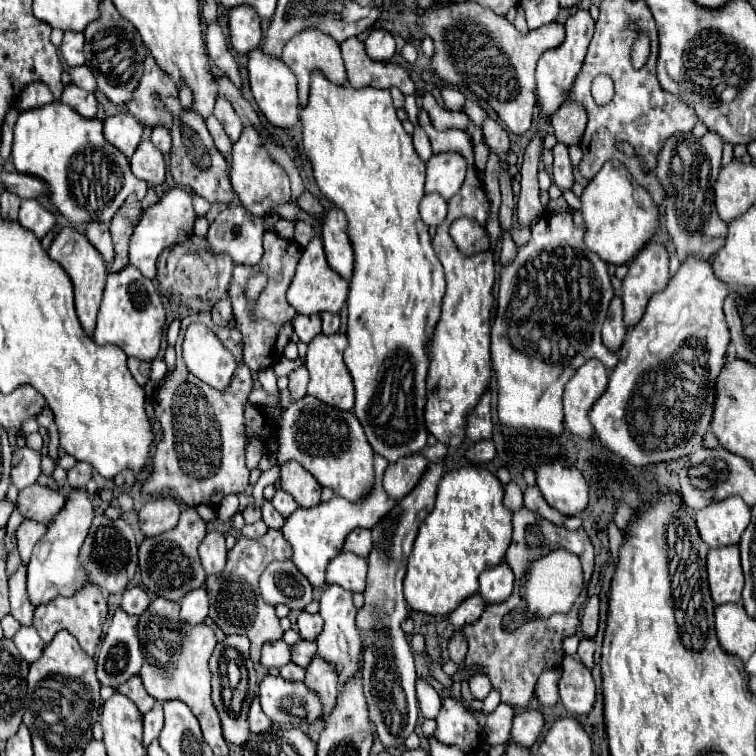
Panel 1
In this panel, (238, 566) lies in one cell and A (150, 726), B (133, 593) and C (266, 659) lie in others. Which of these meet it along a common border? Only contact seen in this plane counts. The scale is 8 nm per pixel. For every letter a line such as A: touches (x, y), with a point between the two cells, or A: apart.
A: apart
B: apart
C: touches (264, 644)

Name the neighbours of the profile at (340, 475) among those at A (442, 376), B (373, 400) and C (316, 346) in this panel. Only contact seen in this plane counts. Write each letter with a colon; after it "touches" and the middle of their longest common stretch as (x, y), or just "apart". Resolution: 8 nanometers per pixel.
A: apart
B: touches (364, 431)
C: touches (327, 403)

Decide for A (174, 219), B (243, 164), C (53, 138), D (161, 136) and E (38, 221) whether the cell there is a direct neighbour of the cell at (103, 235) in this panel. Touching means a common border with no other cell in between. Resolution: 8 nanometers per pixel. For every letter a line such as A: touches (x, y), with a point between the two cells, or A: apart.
A: apart
B: apart
C: touches (98, 220)
D: apart
E: apart

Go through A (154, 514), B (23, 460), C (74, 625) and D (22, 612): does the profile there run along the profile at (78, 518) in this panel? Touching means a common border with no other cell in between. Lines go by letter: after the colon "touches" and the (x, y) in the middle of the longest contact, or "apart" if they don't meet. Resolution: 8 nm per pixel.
A: apart
B: apart
C: touches (62, 595)
D: touches (26, 590)

